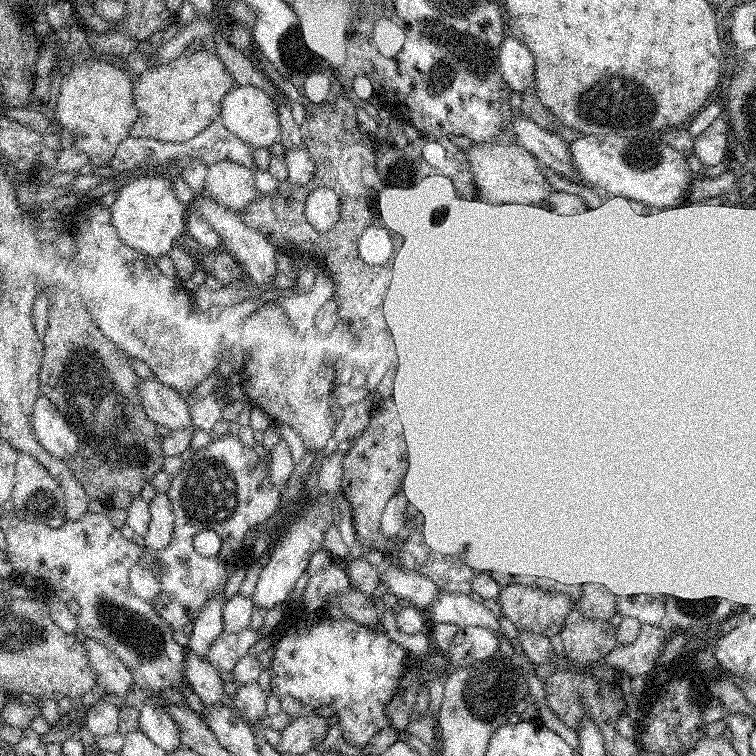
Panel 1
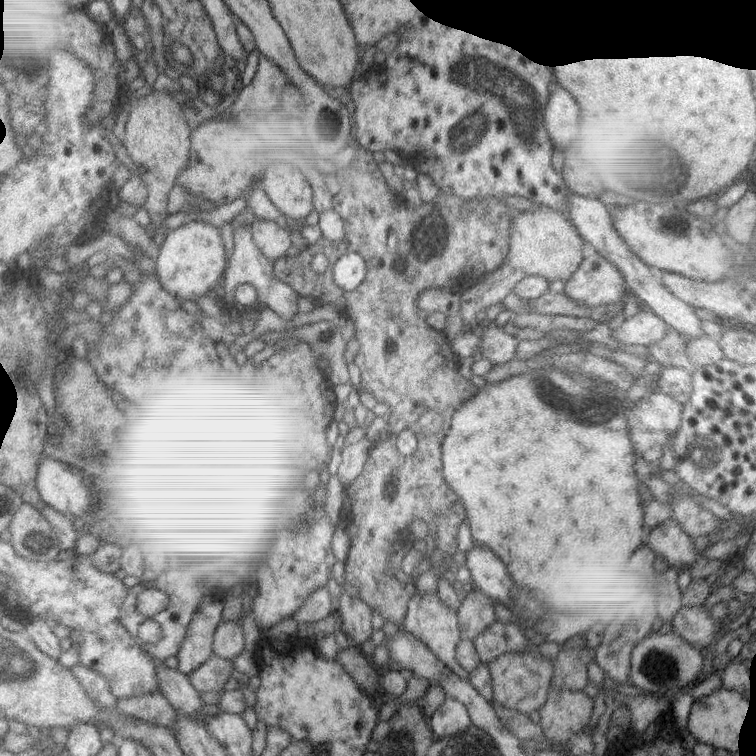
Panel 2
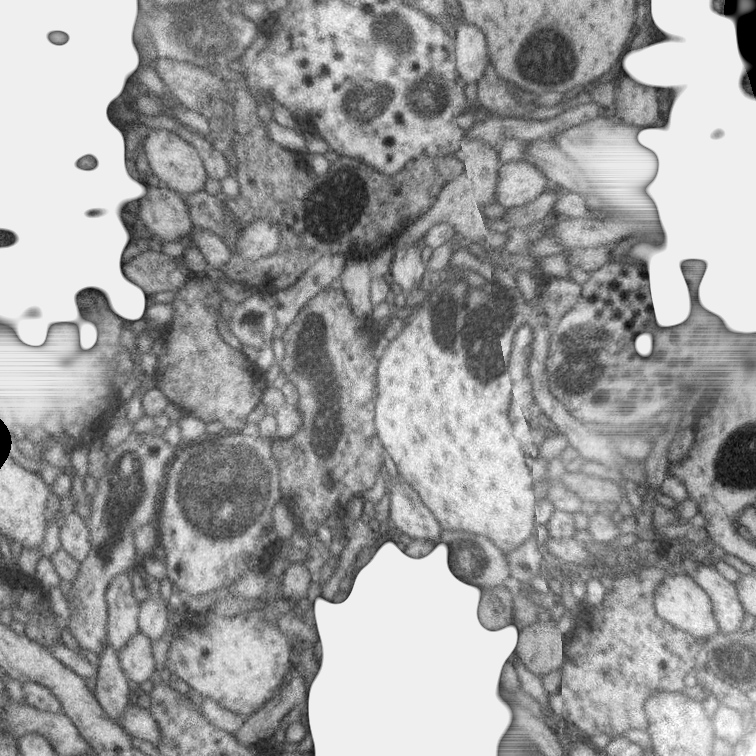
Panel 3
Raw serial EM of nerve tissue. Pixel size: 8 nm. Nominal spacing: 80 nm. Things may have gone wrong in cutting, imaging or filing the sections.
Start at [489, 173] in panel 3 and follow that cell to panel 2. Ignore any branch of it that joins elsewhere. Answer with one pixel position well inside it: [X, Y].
[541, 243]

